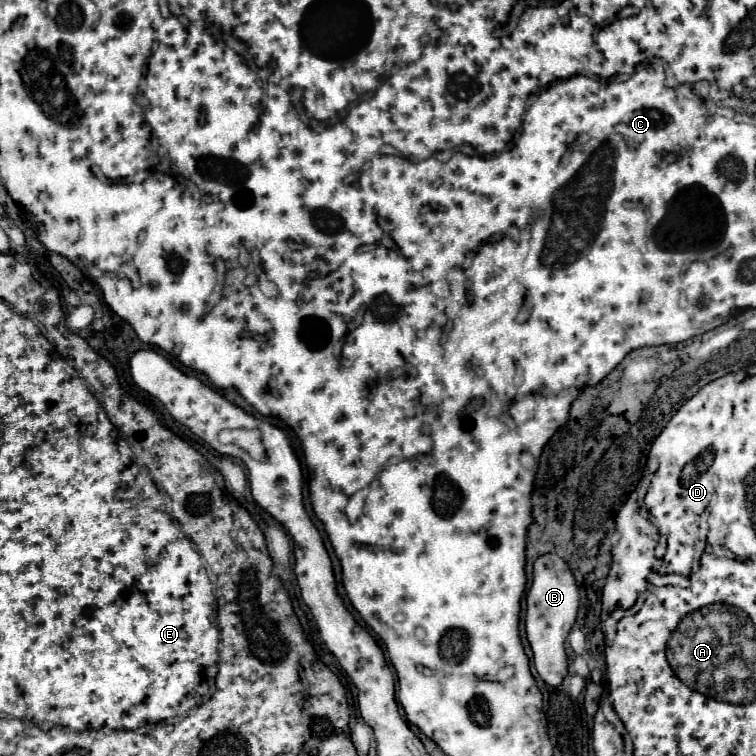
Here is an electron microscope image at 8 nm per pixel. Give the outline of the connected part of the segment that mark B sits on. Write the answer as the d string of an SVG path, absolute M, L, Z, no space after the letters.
M554 553L540 556L534 562L534 576L526 594L526 638L534 652L534 666L540 678L550 686L560 686L566 676L564 640L576 622L580 589L568 564Z

